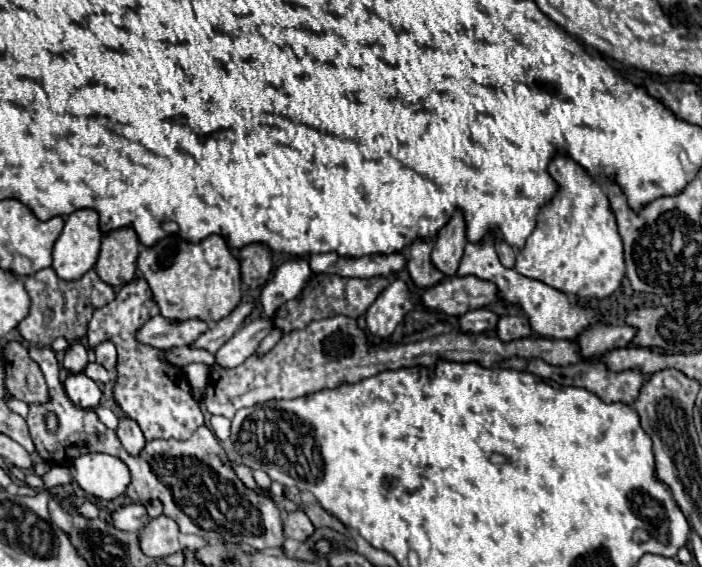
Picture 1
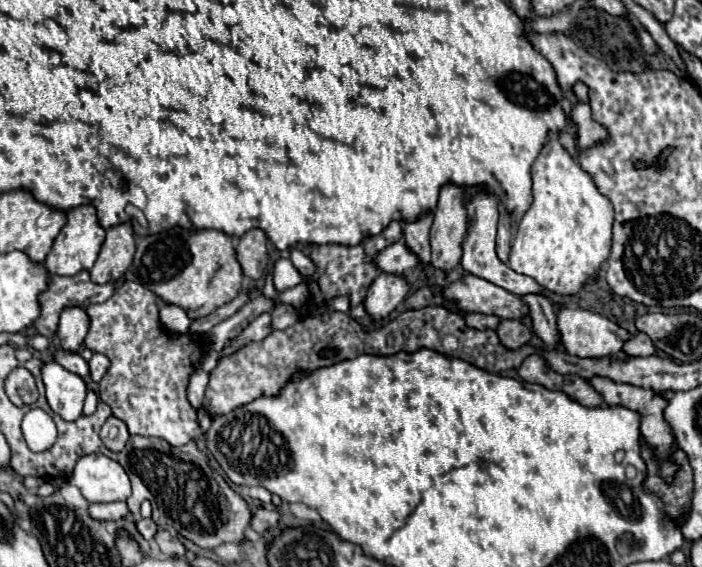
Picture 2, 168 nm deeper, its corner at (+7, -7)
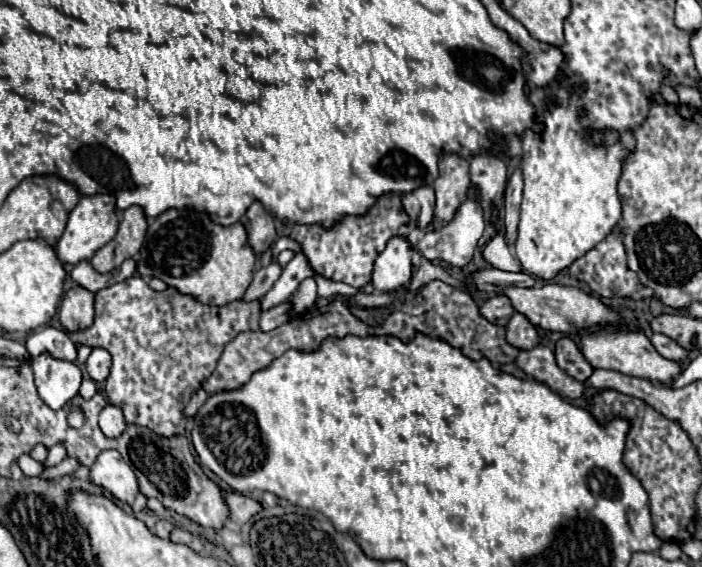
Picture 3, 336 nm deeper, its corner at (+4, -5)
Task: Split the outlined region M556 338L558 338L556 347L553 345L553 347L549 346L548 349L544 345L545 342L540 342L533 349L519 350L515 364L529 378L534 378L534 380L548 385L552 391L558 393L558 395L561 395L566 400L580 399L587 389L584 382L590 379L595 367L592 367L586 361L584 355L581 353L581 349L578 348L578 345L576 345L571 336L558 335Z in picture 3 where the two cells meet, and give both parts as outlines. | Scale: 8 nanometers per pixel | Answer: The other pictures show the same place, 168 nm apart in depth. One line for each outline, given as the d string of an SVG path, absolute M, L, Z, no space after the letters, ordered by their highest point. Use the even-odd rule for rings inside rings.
M558 335L556 338L558 338L558 341L556 341L556 347L553 345L552 350L557 365L559 365L560 369L564 369L568 375L574 377L574 379L582 383L588 381L595 367L592 367L586 361L581 353L581 349L578 348L571 336Z
M540 342L533 349L519 350L515 364L522 369L529 378L544 385L561 395L566 400L580 399L586 387L584 383L574 379L557 365L552 347L546 347Z

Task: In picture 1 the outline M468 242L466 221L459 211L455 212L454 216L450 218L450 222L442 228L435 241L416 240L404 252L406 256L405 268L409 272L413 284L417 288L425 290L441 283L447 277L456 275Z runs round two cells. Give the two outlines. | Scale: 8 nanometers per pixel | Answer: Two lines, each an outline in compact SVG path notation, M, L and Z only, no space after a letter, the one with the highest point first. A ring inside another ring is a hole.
M455 212L450 222L438 233L433 241L431 262L445 277L456 275L462 261L464 249L468 243L466 239L466 221L462 213Z
M416 240L404 252L405 268L409 272L413 284L423 290L434 287L435 284L441 283L446 278L445 274L432 265L433 246L433 241Z

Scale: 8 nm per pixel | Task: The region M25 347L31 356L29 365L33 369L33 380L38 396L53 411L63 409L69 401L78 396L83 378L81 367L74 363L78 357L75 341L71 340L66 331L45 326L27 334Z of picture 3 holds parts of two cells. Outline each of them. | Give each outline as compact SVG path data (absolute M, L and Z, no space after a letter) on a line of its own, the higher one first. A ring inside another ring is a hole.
M49 326L27 334L25 347L31 357L48 353L57 359L71 362L76 361L78 357L78 347L69 334Z
M43 353L29 358L38 396L53 411L59 411L78 396L82 383L81 367Z

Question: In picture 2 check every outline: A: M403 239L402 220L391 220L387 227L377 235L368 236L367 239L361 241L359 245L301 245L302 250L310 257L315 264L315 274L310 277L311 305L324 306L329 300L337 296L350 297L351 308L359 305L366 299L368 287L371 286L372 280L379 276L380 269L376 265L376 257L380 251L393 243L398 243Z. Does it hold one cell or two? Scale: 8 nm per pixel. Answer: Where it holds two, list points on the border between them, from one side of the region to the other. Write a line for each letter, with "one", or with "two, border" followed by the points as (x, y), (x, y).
A: one

